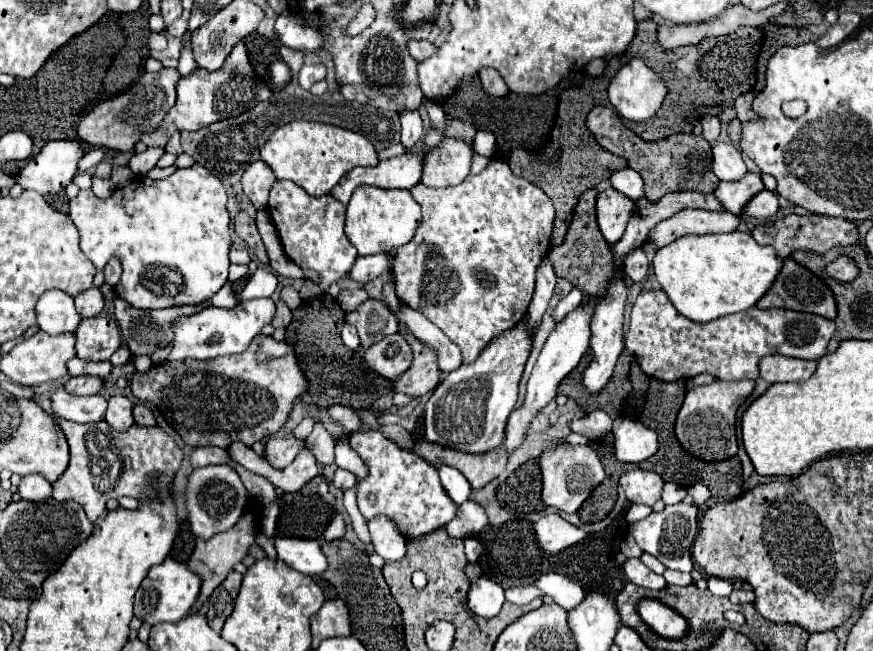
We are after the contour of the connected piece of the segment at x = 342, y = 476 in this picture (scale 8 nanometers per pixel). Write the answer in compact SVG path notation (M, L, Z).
M337 469L337 471L335 471L333 485L335 485L337 489L341 489L341 491L351 489L351 487L355 485L355 475L353 475L353 473L349 473L349 471L345 471L345 469Z

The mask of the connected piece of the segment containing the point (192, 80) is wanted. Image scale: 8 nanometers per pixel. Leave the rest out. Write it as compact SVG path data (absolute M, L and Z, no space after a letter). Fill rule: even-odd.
M241 41L227 55L221 69L217 69L217 71L197 69L191 75L181 77L177 83L177 103L171 107L171 111L165 115L165 119L159 123L159 127L151 133L145 133L141 137L141 141L147 147L161 147L163 149L175 131L197 131L201 127L215 123L215 121L241 115L247 109L253 109L257 103L269 99L269 97L271 97L271 91L267 85L263 85L255 77L255 71L249 63L249 57L247 57L247 49Z

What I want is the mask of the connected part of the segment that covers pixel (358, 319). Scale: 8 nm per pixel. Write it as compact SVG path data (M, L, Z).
M367 299L357 311L347 313L345 321L357 327L363 349L371 347L373 343L381 341L385 335L391 335L399 329L395 315L385 305L373 299Z

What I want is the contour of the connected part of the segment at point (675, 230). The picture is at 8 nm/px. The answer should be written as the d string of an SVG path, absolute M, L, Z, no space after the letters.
M685 209L677 215L657 223L649 237L657 247L665 247L683 235L705 235L705 233L727 233L739 229L739 217L729 211L703 211Z

